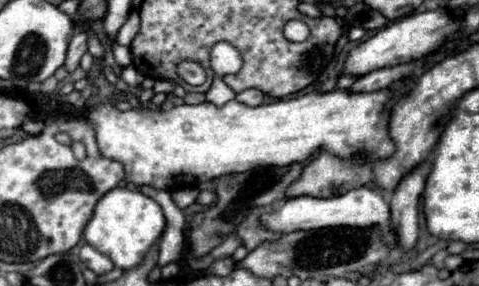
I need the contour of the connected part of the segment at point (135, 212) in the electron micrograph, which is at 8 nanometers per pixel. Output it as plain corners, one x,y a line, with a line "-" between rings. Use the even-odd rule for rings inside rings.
117,186
97,202
91,220
83,230
83,238
101,254
109,256
117,268
129,270
141,264
145,252
149,250
151,244
155,244
163,228
165,228
165,216
155,200
147,198
141,192

